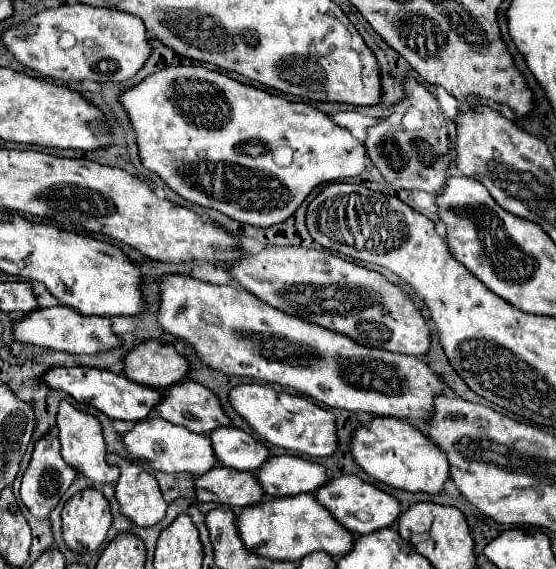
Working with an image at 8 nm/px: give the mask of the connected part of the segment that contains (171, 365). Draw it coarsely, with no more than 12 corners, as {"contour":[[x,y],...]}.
{"contour":[[146,341],[126,355],[126,377],[168,389],[190,373],[174,345]]}

